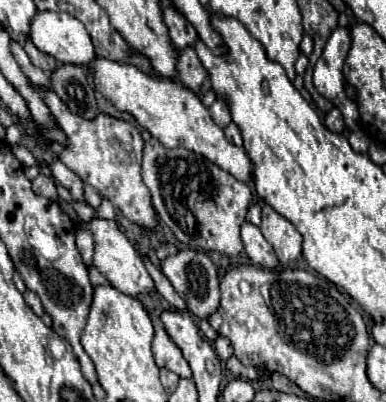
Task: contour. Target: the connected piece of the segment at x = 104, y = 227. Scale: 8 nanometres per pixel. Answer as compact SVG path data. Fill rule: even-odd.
M95 216L89 222L79 222L77 228L85 228L93 234L93 242L95 242L93 264L117 290L121 290L123 294L129 294L129 296L149 294L155 290L155 284L141 262L141 256L135 252L133 244L127 240L127 236L119 230L119 224L115 220L105 220L105 218Z

